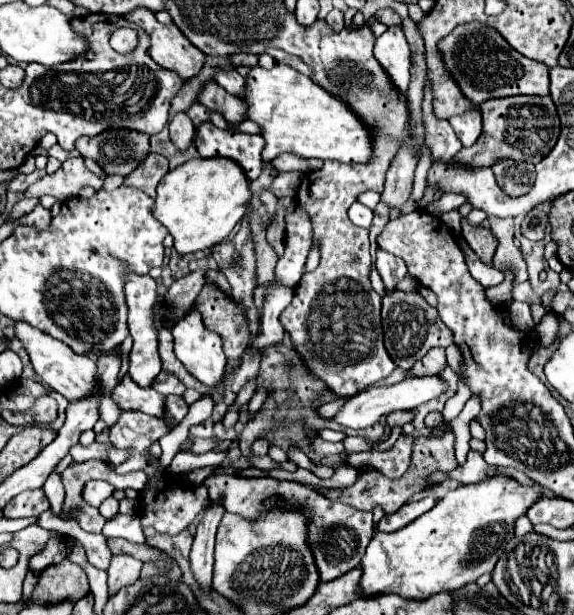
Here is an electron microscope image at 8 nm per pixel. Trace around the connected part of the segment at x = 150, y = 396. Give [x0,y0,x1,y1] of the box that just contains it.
[112,376,166,418]

